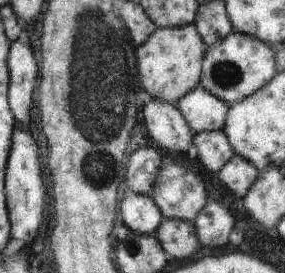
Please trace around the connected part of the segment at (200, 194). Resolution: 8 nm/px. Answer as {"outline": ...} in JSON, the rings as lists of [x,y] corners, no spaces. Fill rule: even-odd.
{"outline":[[[163,157],[150,197],[167,220],[193,221],[207,203],[205,184],[181,161]]]}

